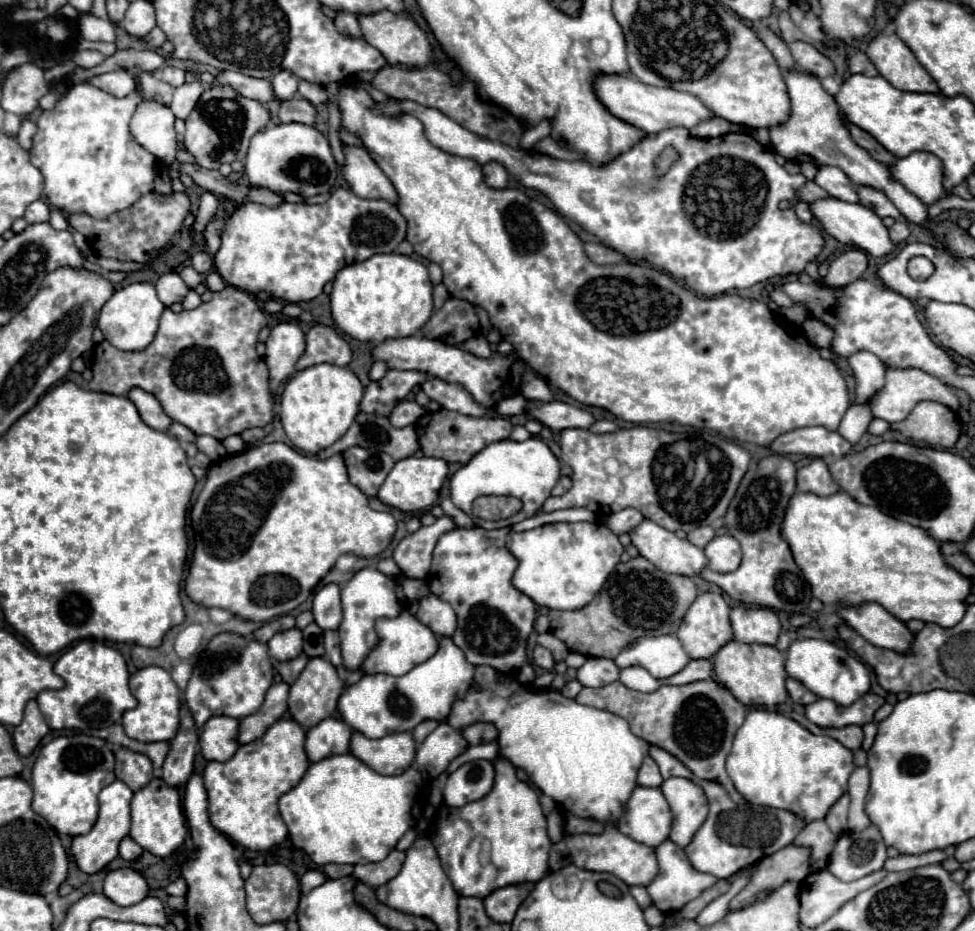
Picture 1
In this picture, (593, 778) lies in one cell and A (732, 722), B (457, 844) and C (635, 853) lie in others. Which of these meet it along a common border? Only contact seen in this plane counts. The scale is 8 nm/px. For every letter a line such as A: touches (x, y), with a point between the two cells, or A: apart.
A: touches (618, 715)
B: touches (509, 760)
C: touches (611, 824)

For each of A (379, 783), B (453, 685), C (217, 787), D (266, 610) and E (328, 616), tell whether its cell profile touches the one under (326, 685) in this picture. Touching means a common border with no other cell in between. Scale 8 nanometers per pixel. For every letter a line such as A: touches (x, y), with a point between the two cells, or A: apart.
A: apart
B: touches (338, 699)
C: touches (298, 723)
D: apart
E: apart

